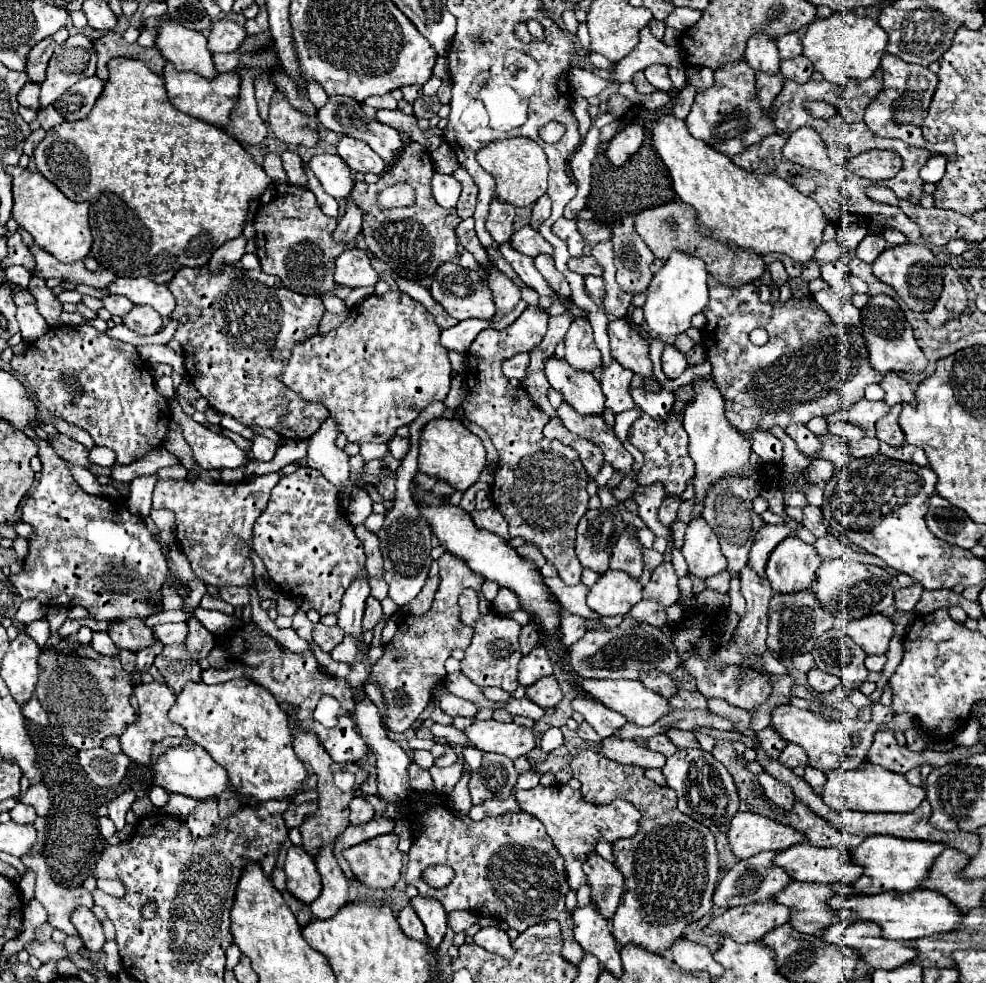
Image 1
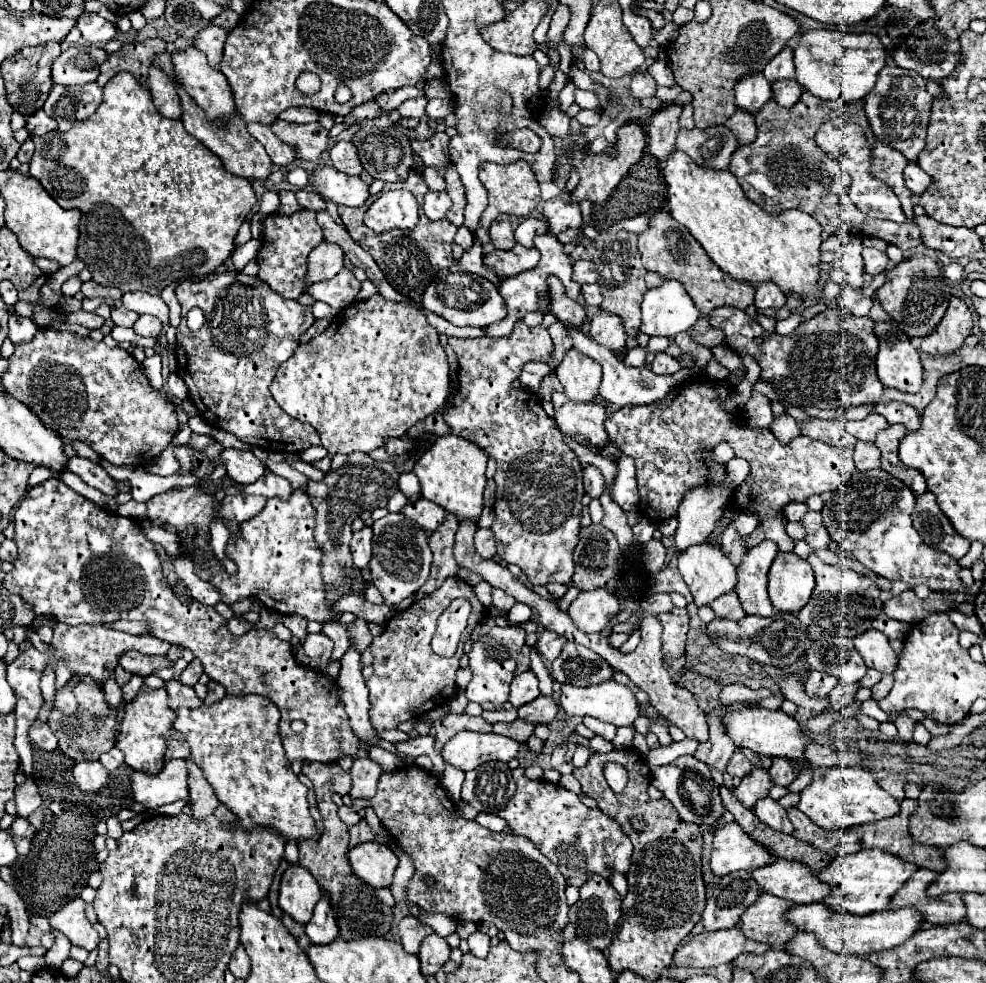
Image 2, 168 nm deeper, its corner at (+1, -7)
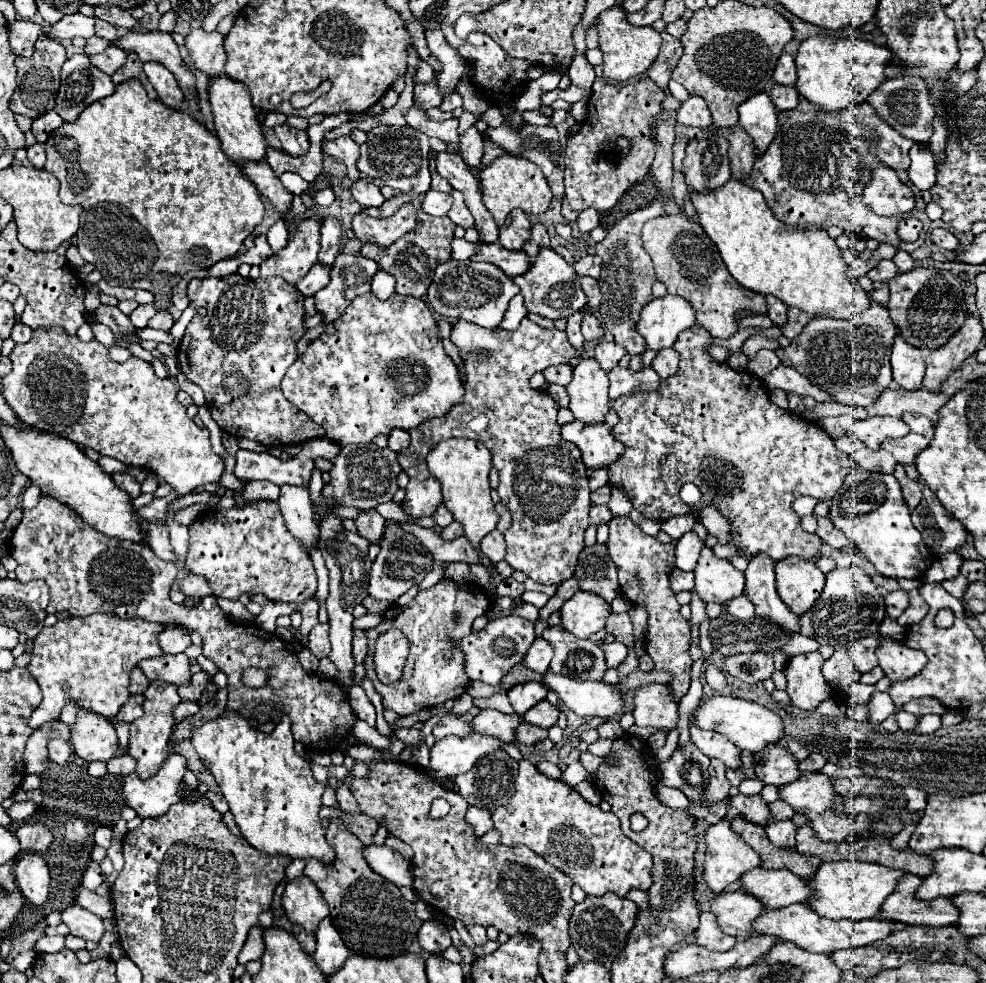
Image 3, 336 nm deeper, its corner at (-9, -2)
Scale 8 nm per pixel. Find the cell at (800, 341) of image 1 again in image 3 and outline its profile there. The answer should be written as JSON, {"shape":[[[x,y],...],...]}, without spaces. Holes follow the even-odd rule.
{"shape":[[[871,302],[871,306],[853,320],[831,316],[813,318],[787,348],[777,348],[775,352],[783,366],[795,368],[799,374],[807,376],[811,384],[831,394],[837,402],[871,406],[893,380],[889,354],[895,334],[897,326],[893,324],[887,308]]]}

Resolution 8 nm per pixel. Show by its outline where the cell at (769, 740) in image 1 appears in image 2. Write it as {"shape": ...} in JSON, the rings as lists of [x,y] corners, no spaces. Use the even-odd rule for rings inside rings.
{"shape":[[[753,767],[753,773],[741,781],[741,785],[735,789],[735,797],[747,807],[747,809],[753,809],[755,803],[759,799],[765,799],[769,789],[773,787],[771,779],[769,779],[769,773],[765,769],[755,769]]]}

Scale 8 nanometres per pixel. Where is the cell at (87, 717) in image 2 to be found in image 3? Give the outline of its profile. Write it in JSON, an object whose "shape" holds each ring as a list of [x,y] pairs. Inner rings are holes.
{"shape":[[[77,708],[77,720],[71,728],[71,744],[75,754],[85,762],[111,760],[119,752],[117,732],[111,720],[101,718],[85,708]]]}

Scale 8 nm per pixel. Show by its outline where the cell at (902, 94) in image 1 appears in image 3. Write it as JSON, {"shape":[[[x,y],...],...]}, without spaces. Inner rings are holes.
{"shape":[[[909,70],[901,72],[895,78],[885,80],[869,98],[867,102],[877,110],[877,114],[901,136],[917,142],[917,144],[929,144],[929,138],[933,136],[933,118],[935,118],[935,106],[931,104],[929,88],[925,86],[925,80]]]}

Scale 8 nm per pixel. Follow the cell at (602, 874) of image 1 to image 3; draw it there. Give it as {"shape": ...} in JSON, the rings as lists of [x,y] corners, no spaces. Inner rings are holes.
{"shape":[[[603,894],[603,896],[587,896],[581,904],[575,904],[571,916],[571,944],[577,948],[581,960],[595,960],[603,966],[611,966],[613,958],[625,948],[625,938],[635,924],[637,906],[635,902],[621,898],[617,894]]]}

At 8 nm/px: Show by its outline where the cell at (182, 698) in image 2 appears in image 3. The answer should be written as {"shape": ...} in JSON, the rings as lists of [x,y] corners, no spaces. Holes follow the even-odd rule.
{"shape":[[[183,700],[183,702],[179,702],[179,704],[175,706],[175,720],[181,722],[181,720],[185,720],[187,716],[191,716],[191,714],[195,714],[195,712],[199,712],[199,702]]]}

